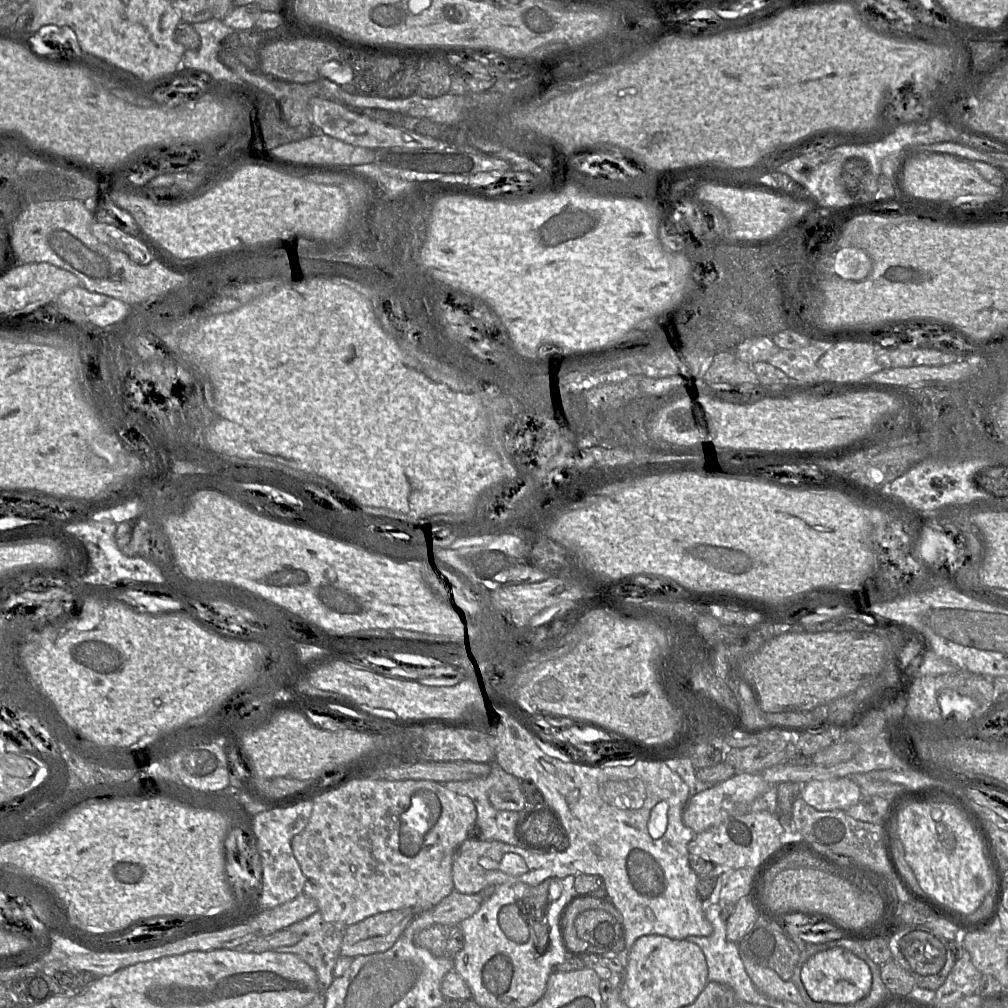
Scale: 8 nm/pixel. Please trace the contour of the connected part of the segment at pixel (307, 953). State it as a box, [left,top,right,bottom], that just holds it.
[275,911,344,990]

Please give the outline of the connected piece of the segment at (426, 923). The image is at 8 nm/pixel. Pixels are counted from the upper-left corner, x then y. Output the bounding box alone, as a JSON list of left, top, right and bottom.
[403,888,494,941]

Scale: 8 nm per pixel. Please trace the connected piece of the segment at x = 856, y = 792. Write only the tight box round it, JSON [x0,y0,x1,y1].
[801,777,861,811]

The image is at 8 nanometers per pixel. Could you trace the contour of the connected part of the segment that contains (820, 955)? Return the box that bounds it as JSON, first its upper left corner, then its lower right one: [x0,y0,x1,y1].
[800,947,872,1005]

